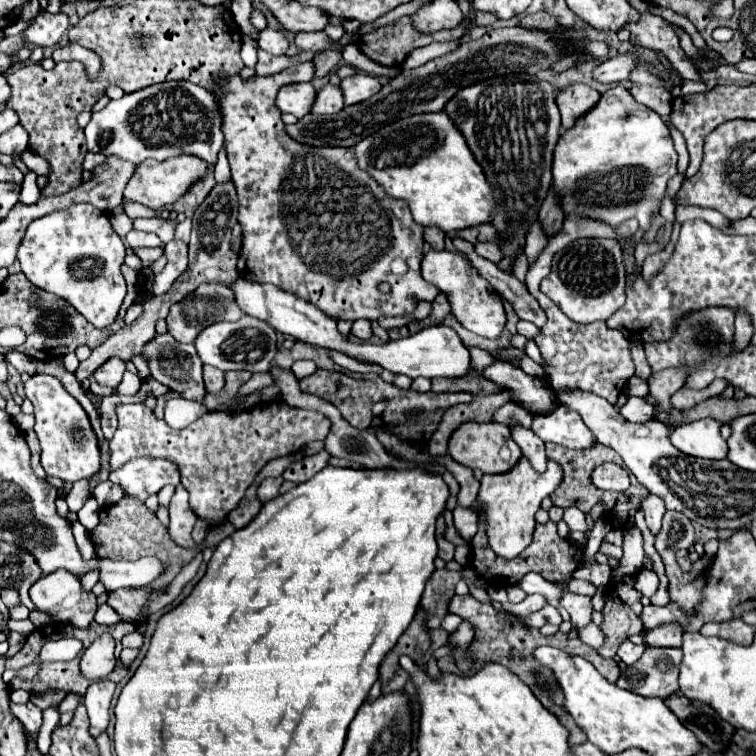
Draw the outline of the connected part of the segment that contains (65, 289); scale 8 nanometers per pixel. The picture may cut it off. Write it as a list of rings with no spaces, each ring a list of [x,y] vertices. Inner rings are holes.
[[[76,203],[68,209],[34,219],[18,247],[18,261],[26,279],[36,287],[66,299],[94,327],[108,327],[118,315],[126,295],[126,281],[120,273],[124,257],[126,247],[118,233],[112,229],[108,213],[88,203]],[[82,259],[92,259],[92,269],[88,277],[78,279],[74,277],[72,267]]]

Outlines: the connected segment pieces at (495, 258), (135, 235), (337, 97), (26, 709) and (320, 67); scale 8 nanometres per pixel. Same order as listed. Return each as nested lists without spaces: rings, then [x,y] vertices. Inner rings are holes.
[[[476,243],[476,251],[478,251],[478,255],[490,259],[492,263],[498,263],[502,259],[502,253],[500,253],[498,245],[494,245],[494,243]]]
[[[130,231],[126,235],[126,243],[130,247],[160,247],[162,245],[156,233],[142,233],[142,231]]]
[[[326,85],[316,93],[310,113],[312,115],[332,115],[332,113],[338,113],[342,107],[344,107],[342,89],[334,85]]]
[[[28,701],[28,703],[24,703],[24,705],[10,703],[10,711],[24,723],[24,727],[26,727],[30,733],[38,733],[38,729],[42,727],[42,709],[36,707],[32,701]]]
[[[328,49],[328,51],[320,51],[318,57],[314,57],[314,63],[316,63],[316,77],[324,77],[332,71],[332,67],[336,67],[342,59],[342,53],[340,51],[334,51],[334,49]]]

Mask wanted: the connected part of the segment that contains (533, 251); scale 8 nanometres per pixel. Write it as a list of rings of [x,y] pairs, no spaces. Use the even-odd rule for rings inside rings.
[[[536,221],[534,227],[532,227],[532,231],[528,231],[528,235],[526,235],[524,255],[528,257],[528,265],[532,265],[532,263],[538,261],[538,257],[540,257],[538,249],[546,249],[546,243],[548,243],[548,239],[542,235],[542,229],[540,229],[540,225]]]

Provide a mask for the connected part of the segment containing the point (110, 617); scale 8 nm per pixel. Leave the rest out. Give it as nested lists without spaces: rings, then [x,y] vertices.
[[[100,605],[98,611],[96,611],[94,621],[102,623],[102,625],[114,625],[114,623],[120,621],[120,617],[118,617],[118,613],[110,605]]]

